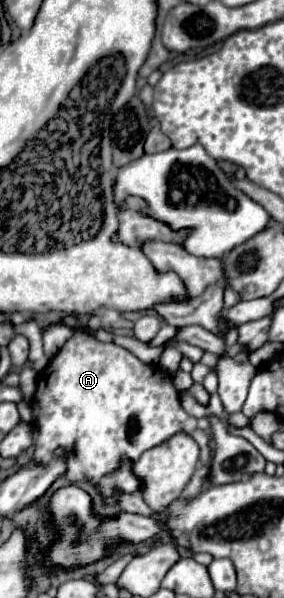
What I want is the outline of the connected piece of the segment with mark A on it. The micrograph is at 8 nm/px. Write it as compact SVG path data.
M76 329L74 337L64 343L38 377L38 389L32 399L32 423L36 425L34 459L36 463L46 463L54 449L74 447L74 451L66 457L66 479L96 483L100 477L118 469L124 457L136 461L146 449L152 449L154 445L170 439L174 433L184 431L186 419L188 413L180 405L180 395L160 367L144 365L124 347L100 343L98 339Z

